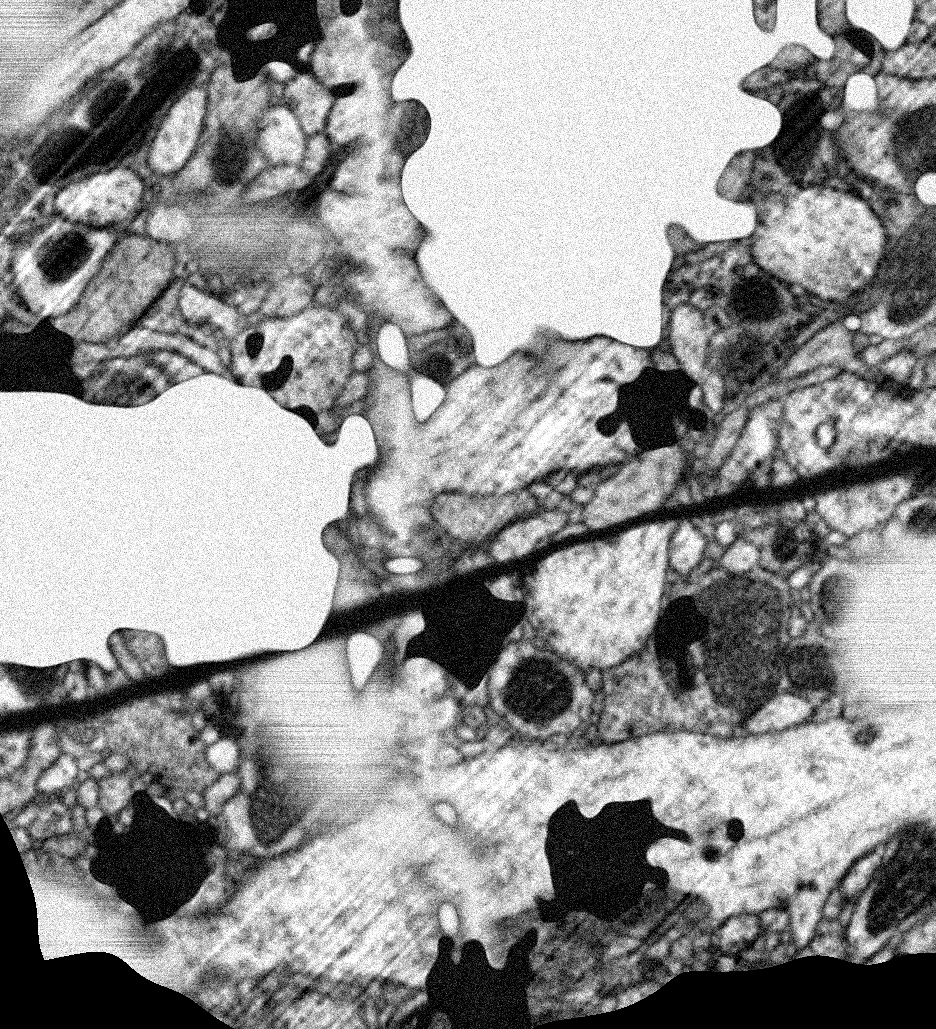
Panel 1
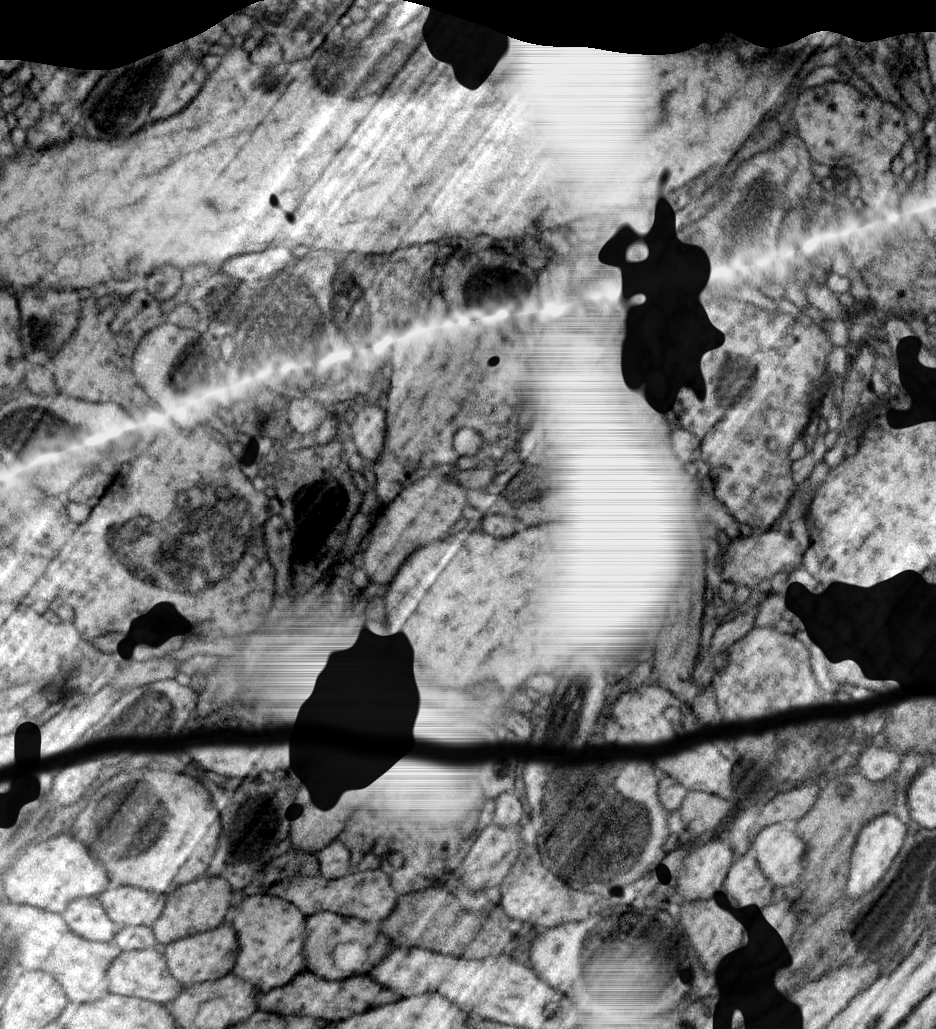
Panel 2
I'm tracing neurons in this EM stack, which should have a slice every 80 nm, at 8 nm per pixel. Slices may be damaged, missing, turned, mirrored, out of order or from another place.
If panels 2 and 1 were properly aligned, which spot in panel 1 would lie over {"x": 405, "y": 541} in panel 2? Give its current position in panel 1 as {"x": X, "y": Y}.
{"x": 651, "y": 471}

